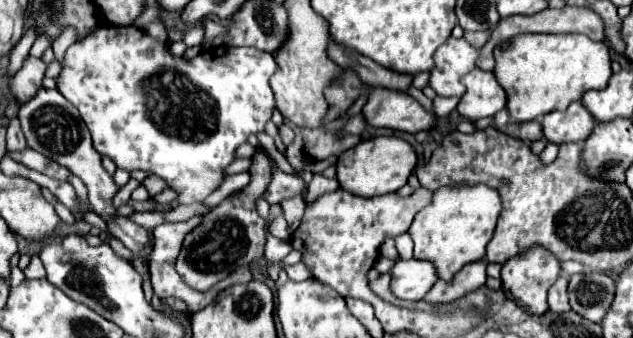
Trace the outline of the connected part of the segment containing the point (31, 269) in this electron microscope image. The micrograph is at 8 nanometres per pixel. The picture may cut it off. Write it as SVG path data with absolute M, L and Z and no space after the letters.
M38 254L32 256L32 262L30 262L30 266L24 270L24 274L26 274L26 278L46 278L46 270L44 270L42 260L38 258Z

